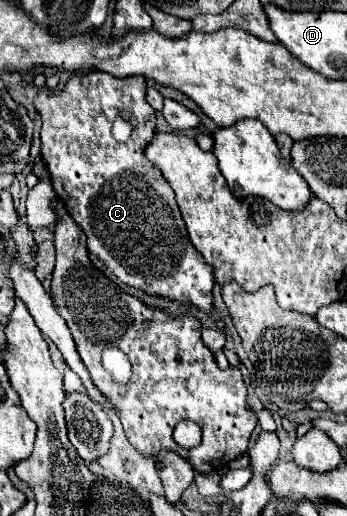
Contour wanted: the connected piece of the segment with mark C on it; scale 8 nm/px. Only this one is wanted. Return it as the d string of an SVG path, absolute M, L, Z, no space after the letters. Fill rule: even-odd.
M104 72L76 74L64 84L64 90L56 94L42 88L34 98L34 106L42 114L42 158L50 172L56 198L84 230L88 238L88 250L96 254L124 284L134 286L150 296L166 296L172 300L196 304L202 312L210 312L214 288L212 266L206 264L206 260L198 256L190 244L170 184L144 156L144 148L156 132L156 116L146 102L146 78L116 78ZM116 118L132 124L132 136L128 142L118 142L112 136L112 124Z

